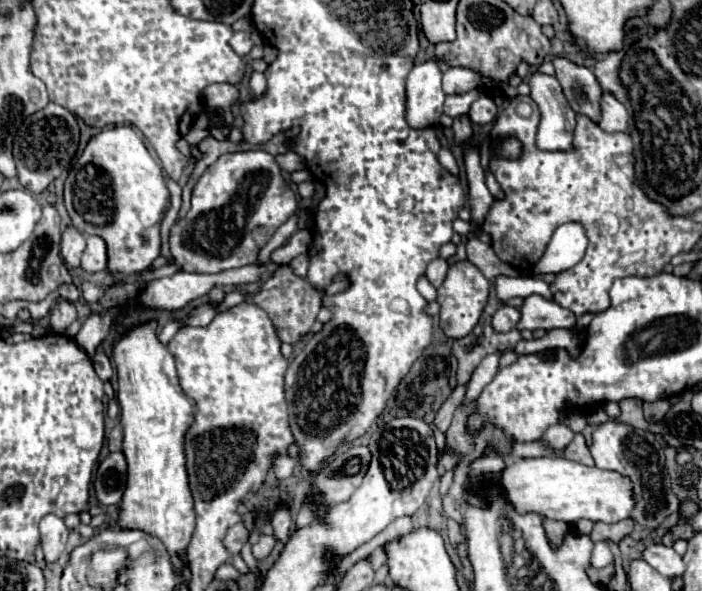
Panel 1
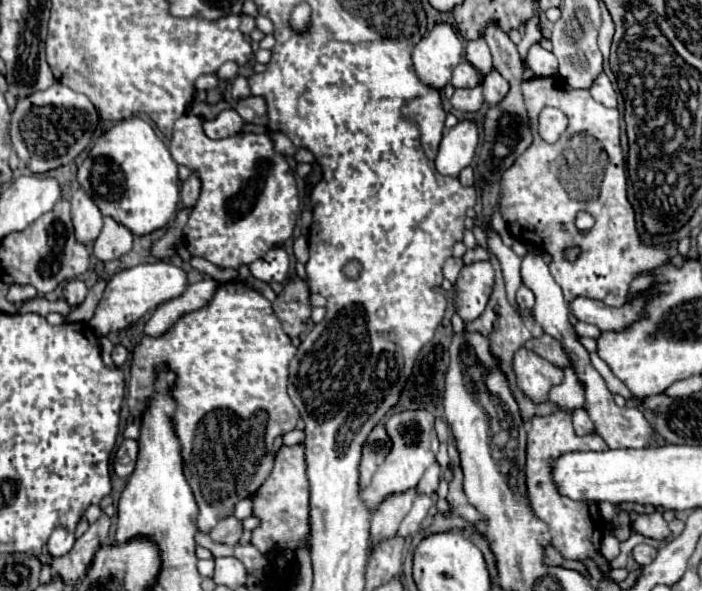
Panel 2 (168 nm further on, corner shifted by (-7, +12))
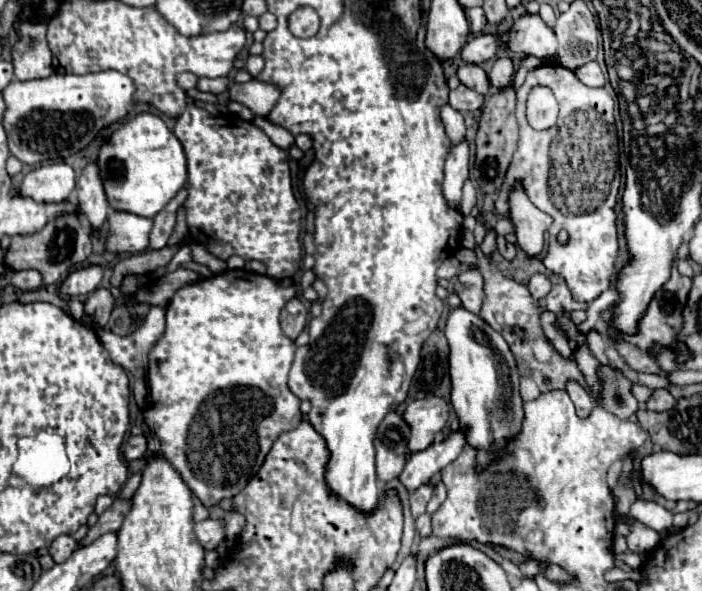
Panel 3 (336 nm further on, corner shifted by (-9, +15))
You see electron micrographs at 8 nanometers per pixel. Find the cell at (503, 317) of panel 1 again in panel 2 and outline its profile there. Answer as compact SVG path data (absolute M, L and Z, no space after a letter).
M521 285L519 291L517 291L517 303L519 303L521 309L531 309L533 303L535 303L535 295L533 295L533 291L529 291L529 287Z

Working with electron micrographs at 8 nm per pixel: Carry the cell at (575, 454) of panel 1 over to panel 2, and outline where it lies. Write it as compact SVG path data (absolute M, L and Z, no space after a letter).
M579 407L577 411L571 411L571 417L573 417L573 427L577 431L577 435L587 435L587 433L593 433L593 421L589 419L587 411L583 407Z

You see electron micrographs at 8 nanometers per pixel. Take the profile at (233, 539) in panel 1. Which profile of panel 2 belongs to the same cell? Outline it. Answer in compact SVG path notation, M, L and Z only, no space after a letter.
M225 517L221 519L221 523L217 523L217 527L213 527L213 531L209 531L209 537L215 543L225 543L225 545L235 545L241 537L241 521L237 517Z

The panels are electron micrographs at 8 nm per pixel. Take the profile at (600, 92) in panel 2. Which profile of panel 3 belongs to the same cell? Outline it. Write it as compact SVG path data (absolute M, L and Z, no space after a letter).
M591 62L591 64L585 64L583 68L579 68L579 72L575 72L577 78L587 84L587 86L593 86L593 88L601 88L605 86L605 74L601 72L599 64L597 62Z

